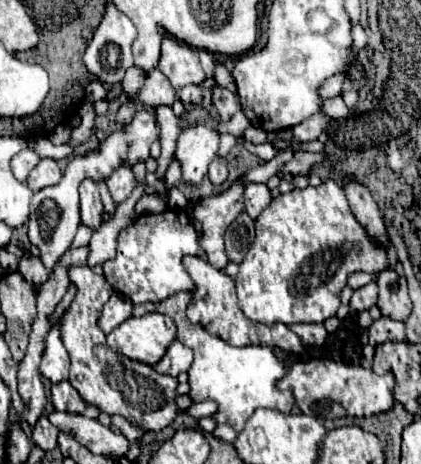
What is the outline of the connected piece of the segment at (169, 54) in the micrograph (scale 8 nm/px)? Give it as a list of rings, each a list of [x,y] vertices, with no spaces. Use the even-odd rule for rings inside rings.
[[[174,37],[162,39],[162,55],[158,61],[158,69],[170,79],[174,89],[192,83],[198,85],[206,79],[198,61],[198,51],[186,43],[180,43]]]

